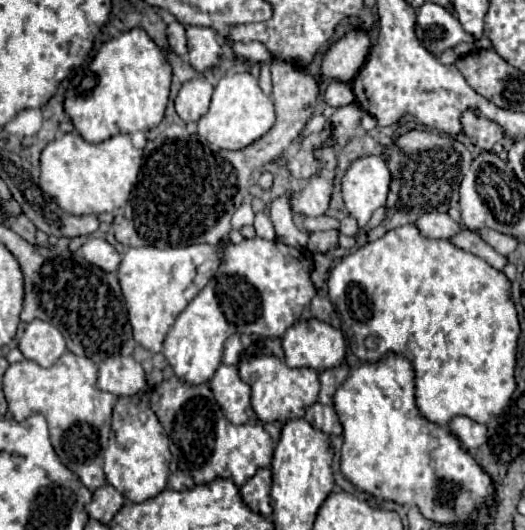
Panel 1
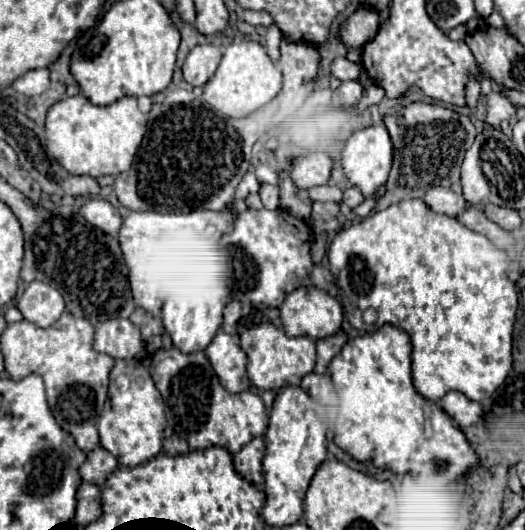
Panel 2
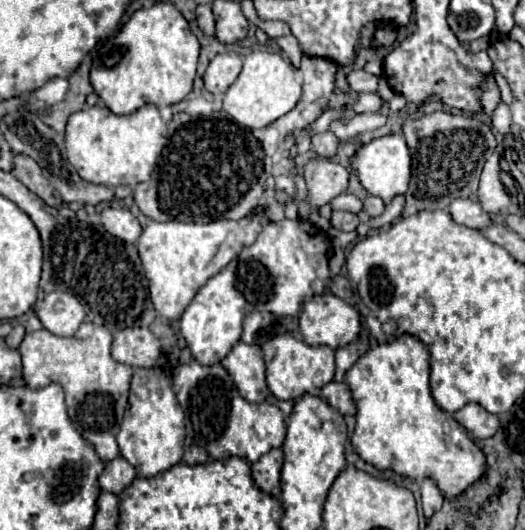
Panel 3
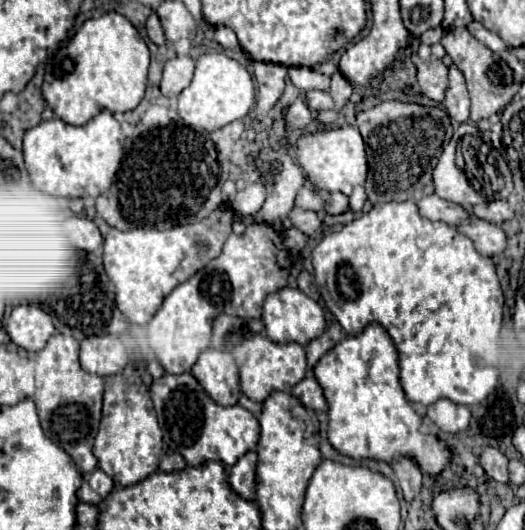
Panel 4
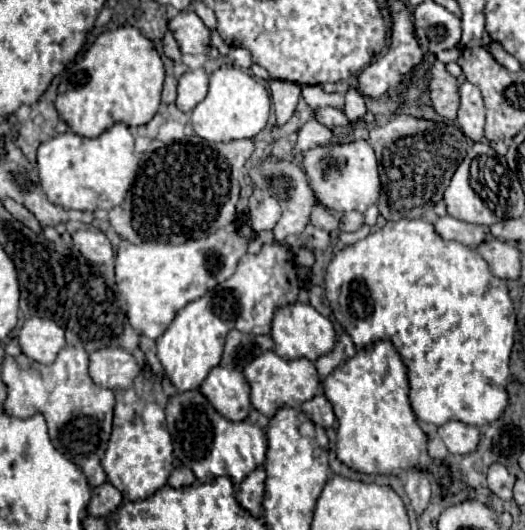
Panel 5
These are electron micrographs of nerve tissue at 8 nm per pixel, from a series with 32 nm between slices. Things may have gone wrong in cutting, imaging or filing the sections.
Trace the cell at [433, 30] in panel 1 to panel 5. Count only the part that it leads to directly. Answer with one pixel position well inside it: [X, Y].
[438, 30]

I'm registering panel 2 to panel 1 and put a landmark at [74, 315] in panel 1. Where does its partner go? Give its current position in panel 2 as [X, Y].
[74, 277]

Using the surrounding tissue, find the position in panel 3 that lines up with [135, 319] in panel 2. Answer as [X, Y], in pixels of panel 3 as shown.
[155, 329]

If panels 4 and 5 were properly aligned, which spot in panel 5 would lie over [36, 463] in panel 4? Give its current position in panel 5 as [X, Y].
[46, 476]

